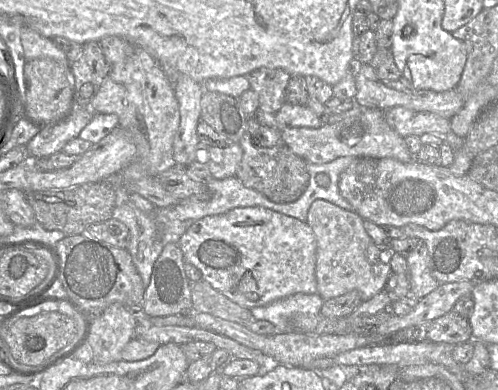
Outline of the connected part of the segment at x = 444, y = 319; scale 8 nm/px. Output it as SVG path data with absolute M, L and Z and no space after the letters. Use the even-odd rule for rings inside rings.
M453 310L429 323L429 342L460 344L471 340L473 339L469 320Z

